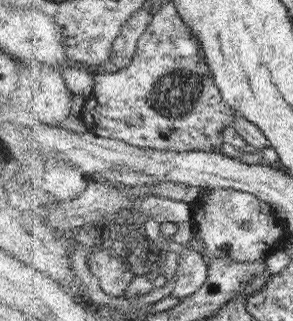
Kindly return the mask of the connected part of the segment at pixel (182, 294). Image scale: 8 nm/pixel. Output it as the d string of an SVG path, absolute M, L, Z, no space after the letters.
M197 250L185 251L180 255L177 283L170 297L185 299L203 289L210 276L211 262Z

